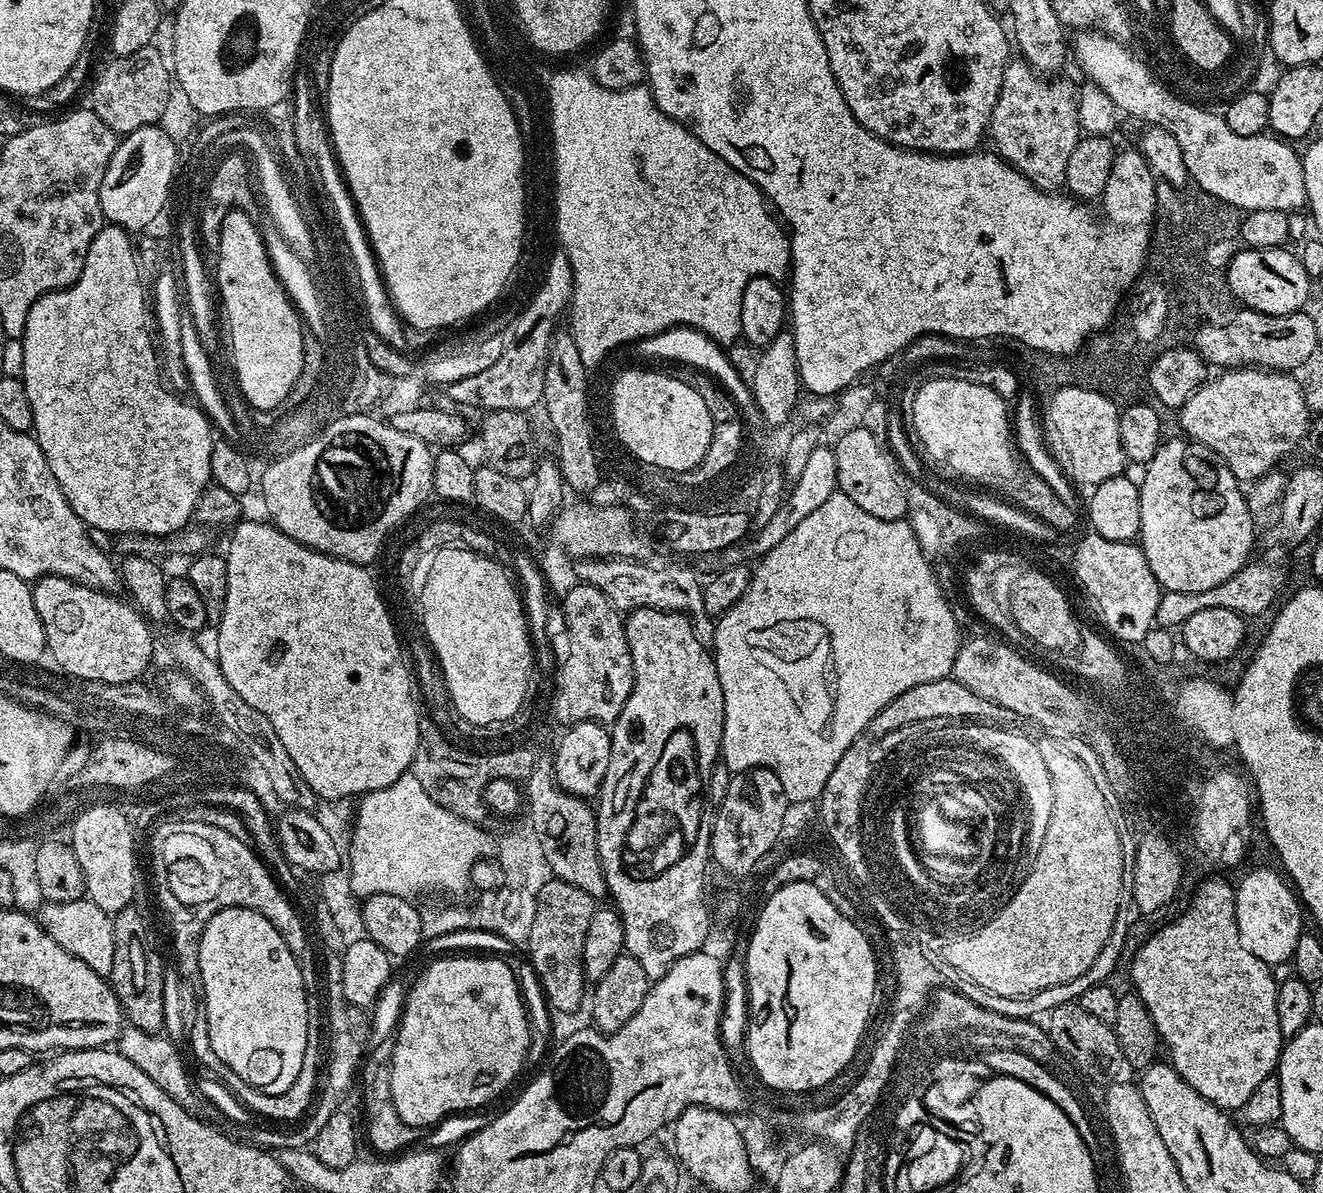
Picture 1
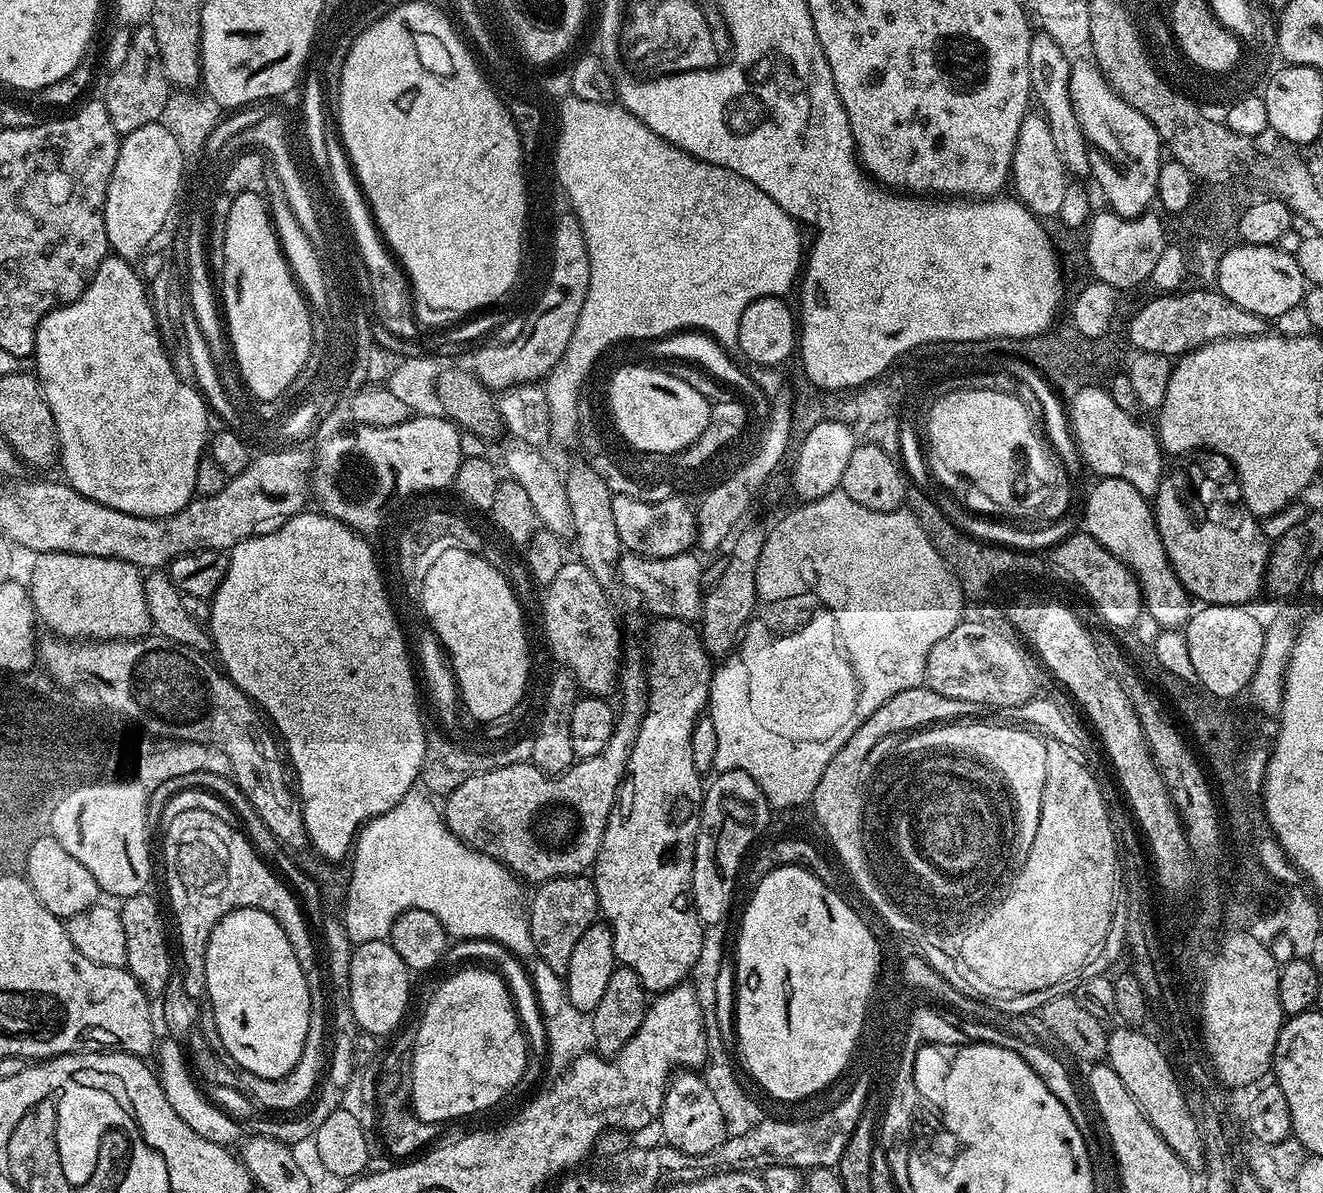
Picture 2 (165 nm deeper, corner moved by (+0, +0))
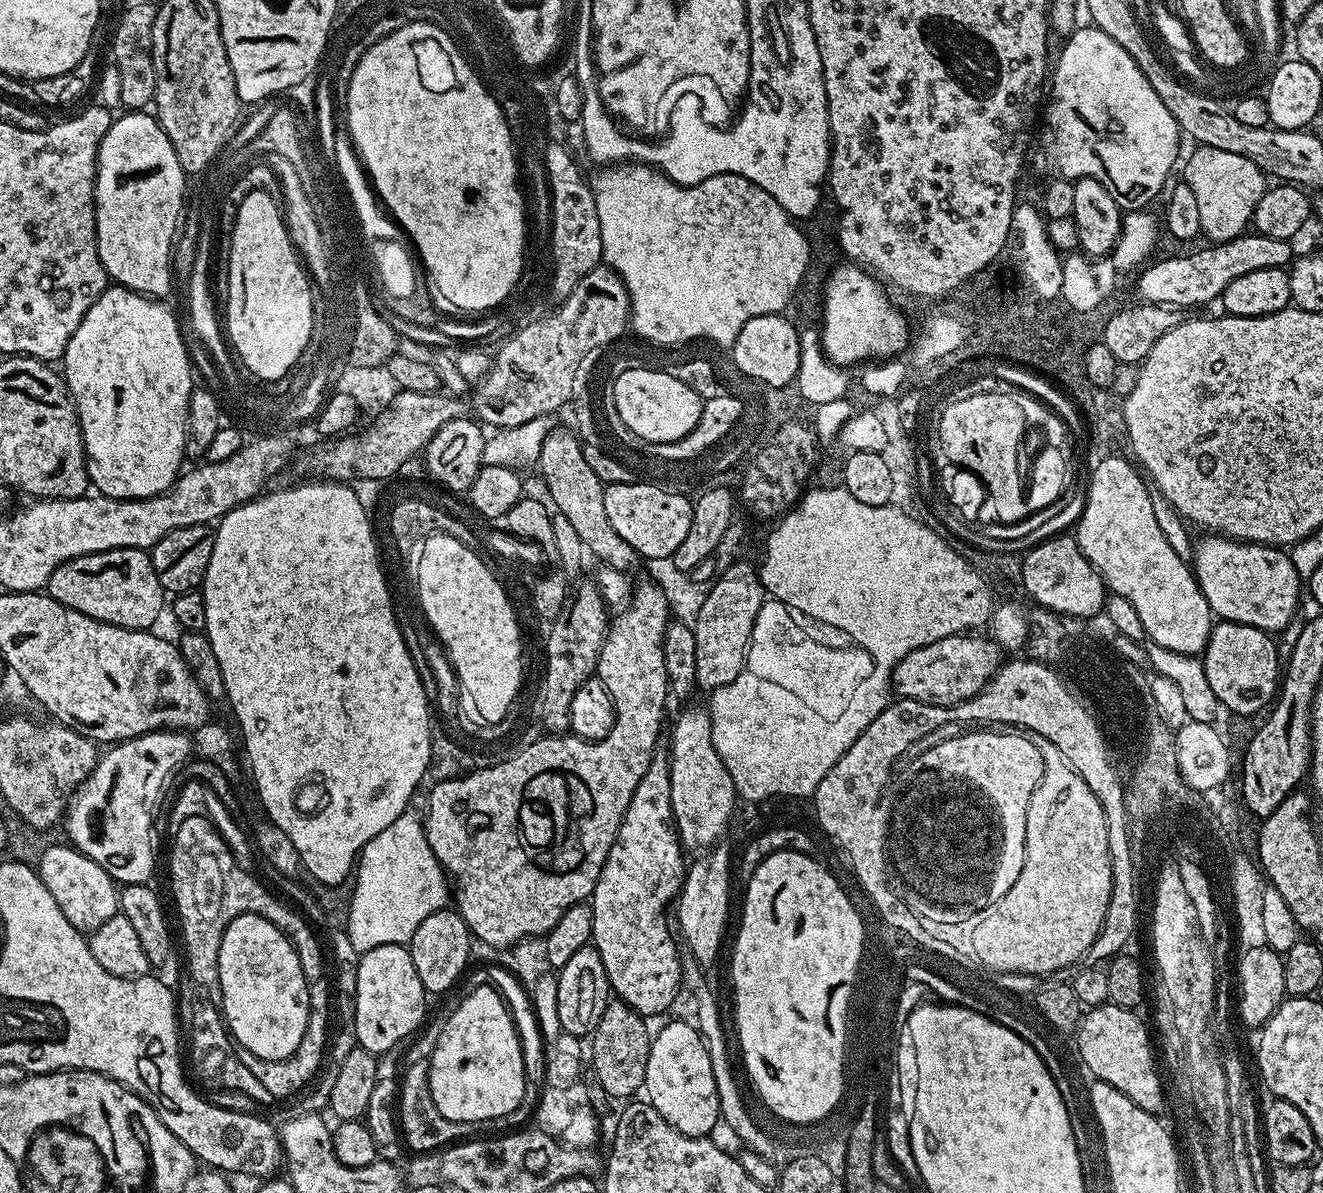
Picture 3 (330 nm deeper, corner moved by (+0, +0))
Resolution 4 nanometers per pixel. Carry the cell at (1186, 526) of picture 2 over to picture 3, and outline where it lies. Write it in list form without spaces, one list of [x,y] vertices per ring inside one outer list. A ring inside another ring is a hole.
[[[1204,534],[1195,541],[1190,567],[1196,573],[1196,581],[1210,606],[1213,617],[1230,623],[1244,623],[1258,627],[1269,634],[1280,634],[1297,617],[1296,607],[1302,596],[1302,579],[1294,568],[1289,553],[1276,546],[1250,544],[1242,540],[1230,540],[1219,534]]]

